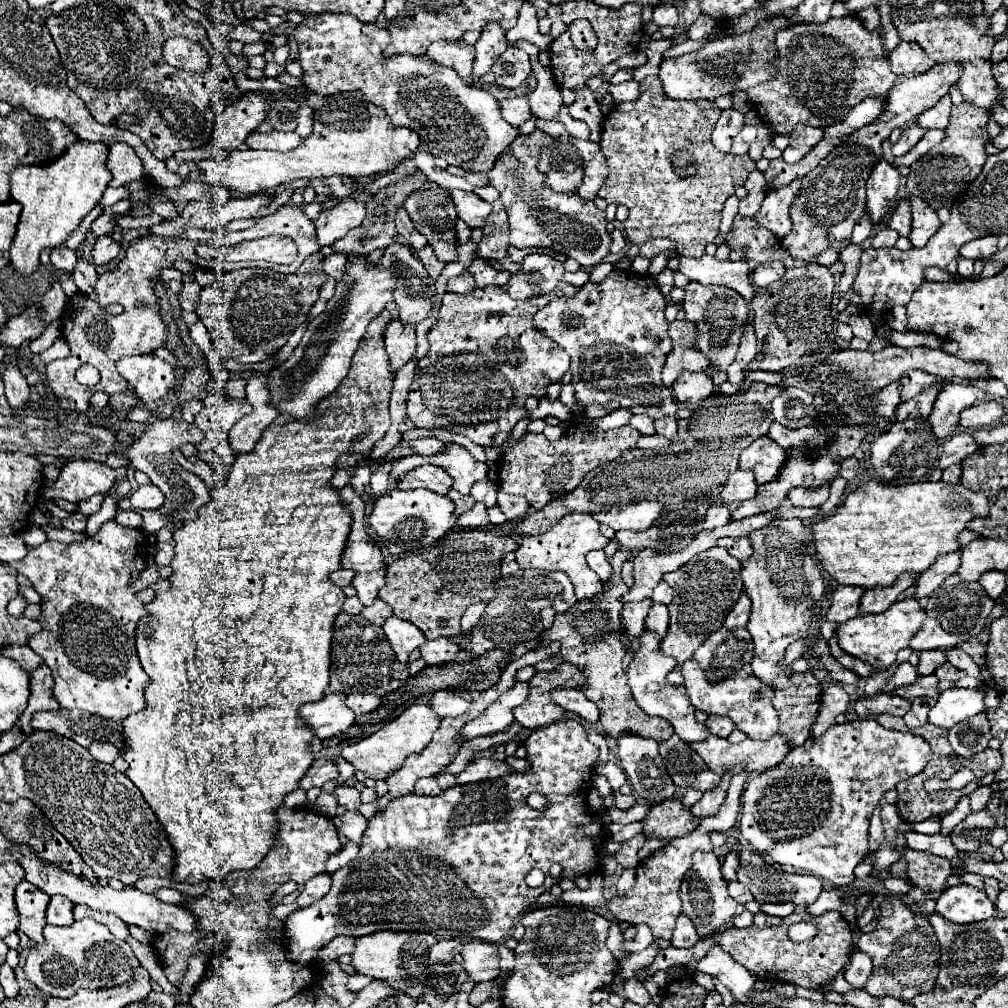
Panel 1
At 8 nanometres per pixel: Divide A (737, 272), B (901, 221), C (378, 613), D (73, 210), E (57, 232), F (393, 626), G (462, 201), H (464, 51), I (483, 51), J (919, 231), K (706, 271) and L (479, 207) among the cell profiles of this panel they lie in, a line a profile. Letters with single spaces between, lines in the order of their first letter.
A K
B
C
D E
F
G L
H
I
J

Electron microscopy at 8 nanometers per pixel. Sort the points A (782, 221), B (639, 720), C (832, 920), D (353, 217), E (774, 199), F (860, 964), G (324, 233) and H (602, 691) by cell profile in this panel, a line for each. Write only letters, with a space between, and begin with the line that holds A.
A E
B H
C
D G
F

